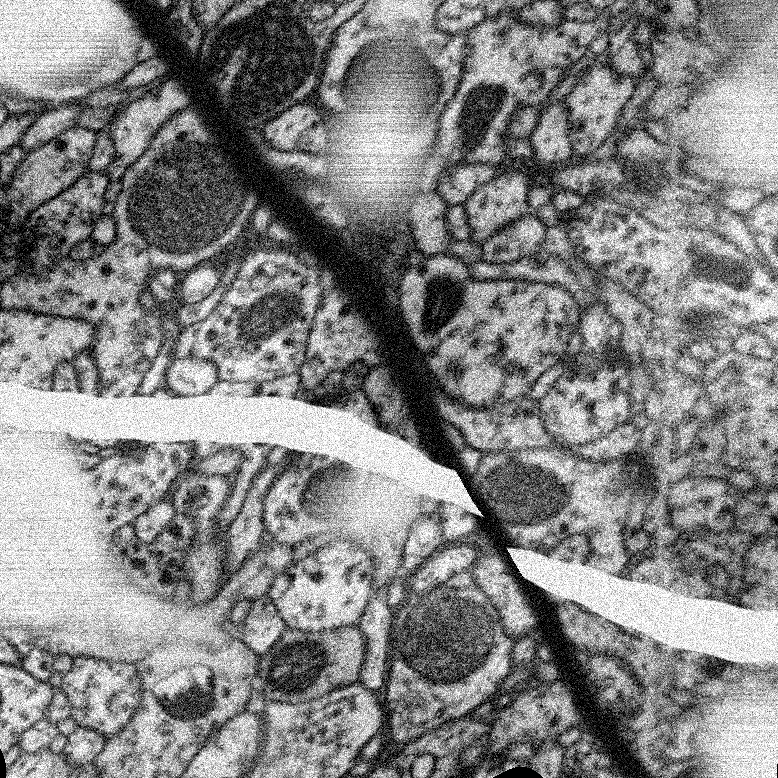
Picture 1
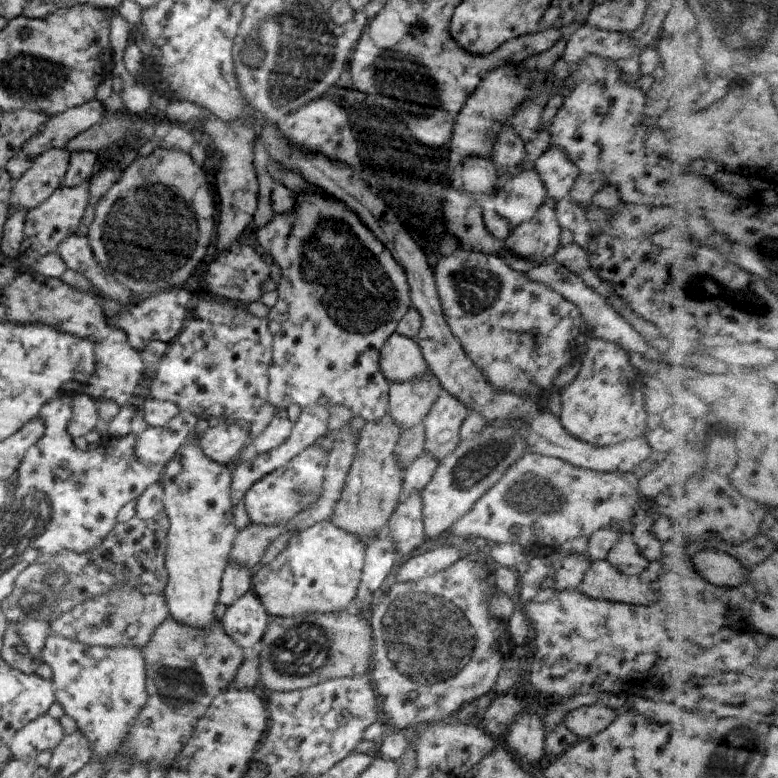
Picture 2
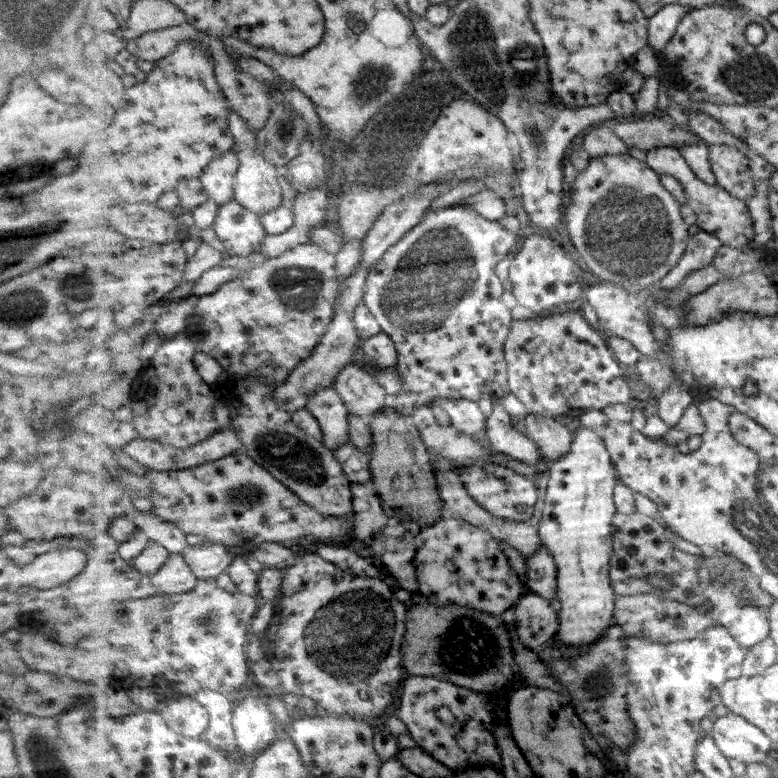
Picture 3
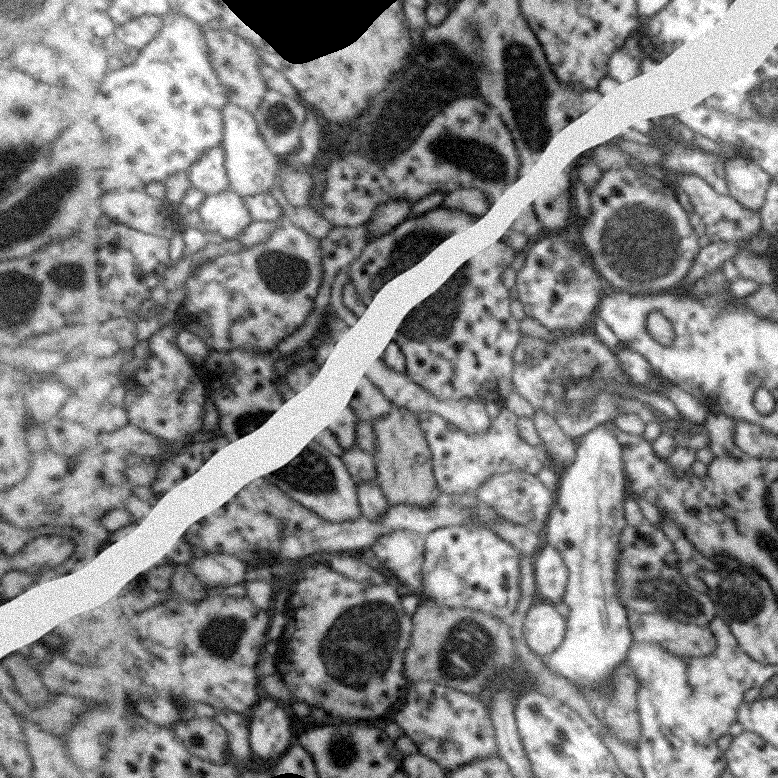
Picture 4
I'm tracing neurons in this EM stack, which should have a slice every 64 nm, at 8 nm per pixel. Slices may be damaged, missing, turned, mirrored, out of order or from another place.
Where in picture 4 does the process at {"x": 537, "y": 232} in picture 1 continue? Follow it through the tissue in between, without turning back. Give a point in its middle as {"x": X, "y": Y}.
{"x": 227, "y": 214}

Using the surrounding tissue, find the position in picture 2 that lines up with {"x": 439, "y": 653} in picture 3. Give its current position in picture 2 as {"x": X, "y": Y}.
{"x": 338, "y": 653}

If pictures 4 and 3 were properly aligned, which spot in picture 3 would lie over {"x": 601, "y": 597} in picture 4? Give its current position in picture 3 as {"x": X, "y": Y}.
{"x": 590, "y": 584}

